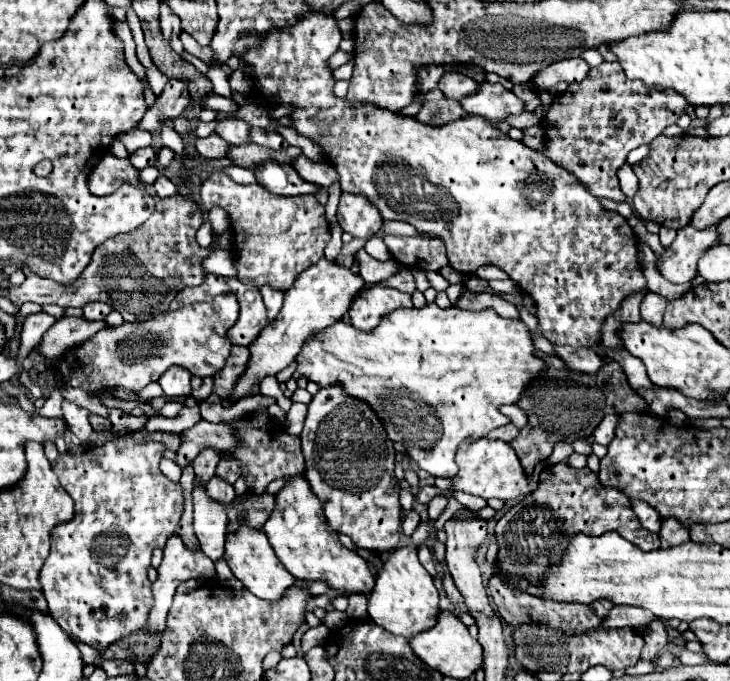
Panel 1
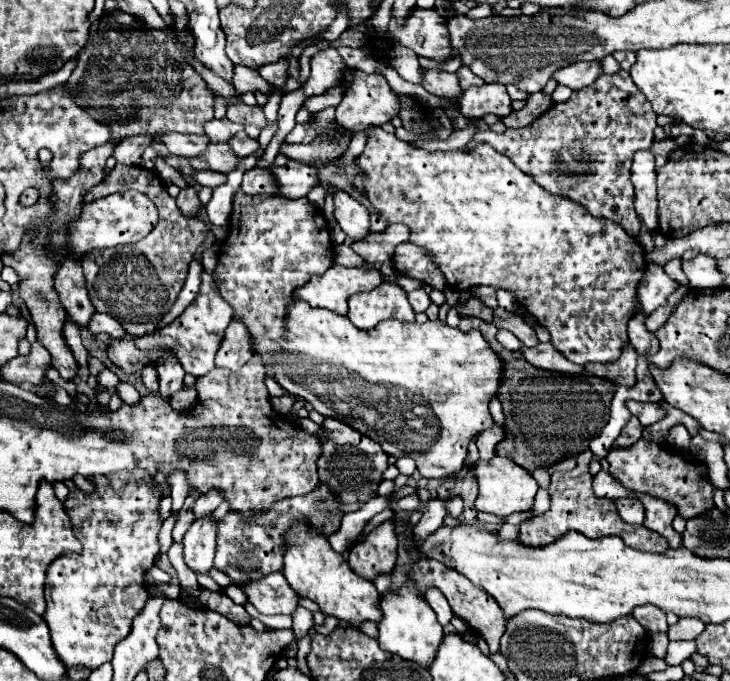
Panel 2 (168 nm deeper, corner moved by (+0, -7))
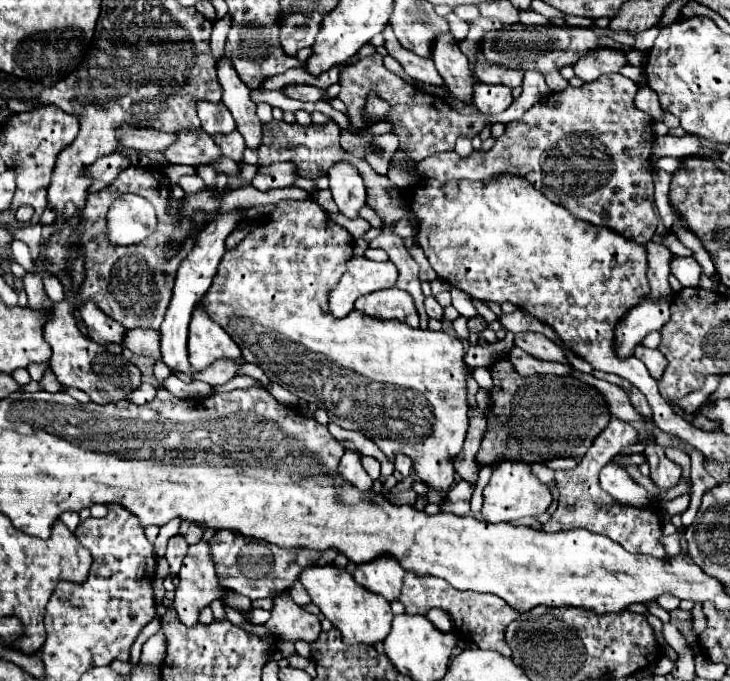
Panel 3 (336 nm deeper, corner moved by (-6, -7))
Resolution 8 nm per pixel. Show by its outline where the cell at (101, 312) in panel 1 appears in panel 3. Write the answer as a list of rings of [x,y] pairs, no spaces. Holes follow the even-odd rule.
[[[134,328],[126,332],[126,348],[140,356],[150,356],[154,360],[160,360],[160,332],[158,330],[142,330]]]

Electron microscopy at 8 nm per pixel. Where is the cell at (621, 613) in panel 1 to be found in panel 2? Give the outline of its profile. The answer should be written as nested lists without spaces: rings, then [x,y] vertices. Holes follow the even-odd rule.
[[[652,604],[648,606],[638,606],[634,608],[632,612],[634,620],[642,624],[642,628],[648,632],[648,634],[666,634],[668,632],[668,624],[666,624],[666,614],[652,608]]]

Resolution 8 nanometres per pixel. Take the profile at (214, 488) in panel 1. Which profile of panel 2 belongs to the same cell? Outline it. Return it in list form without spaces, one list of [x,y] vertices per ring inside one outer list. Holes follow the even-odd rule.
[[[196,520],[184,534],[184,560],[196,572],[208,572],[214,566],[216,522]]]

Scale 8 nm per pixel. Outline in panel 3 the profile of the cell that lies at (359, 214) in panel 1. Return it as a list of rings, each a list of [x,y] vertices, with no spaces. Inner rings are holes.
[[[340,160],[330,166],[328,178],[338,210],[348,218],[356,218],[358,210],[366,204],[366,186],[360,172],[350,162]]]

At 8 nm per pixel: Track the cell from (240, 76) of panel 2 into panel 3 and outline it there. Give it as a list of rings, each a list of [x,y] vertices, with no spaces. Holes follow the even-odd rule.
[[[306,86],[306,88],[286,88],[286,94],[296,100],[310,100],[310,102],[320,102],[326,100],[326,90],[316,88],[316,86]]]

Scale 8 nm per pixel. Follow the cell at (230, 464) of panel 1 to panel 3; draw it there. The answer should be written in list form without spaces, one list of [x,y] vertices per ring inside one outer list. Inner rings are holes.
[[[180,524],[180,534],[188,544],[196,544],[202,540],[202,528],[194,528],[192,524]]]

